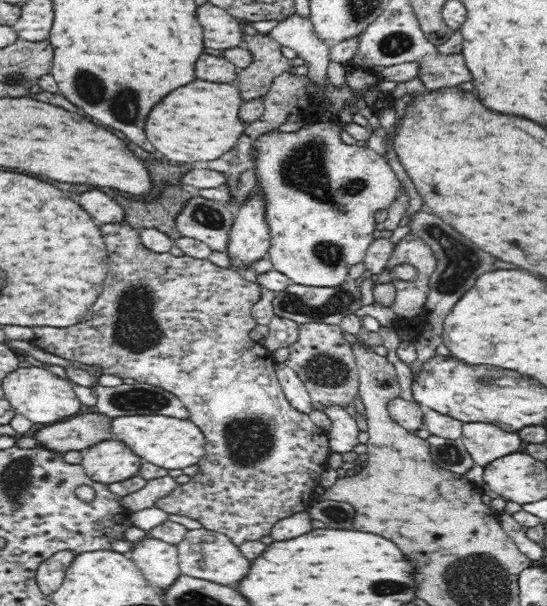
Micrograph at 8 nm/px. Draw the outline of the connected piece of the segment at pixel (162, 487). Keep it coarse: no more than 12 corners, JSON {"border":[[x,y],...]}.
{"border":[[169,475],[147,482],[122,497],[130,513],[155,507],[177,485]]}

